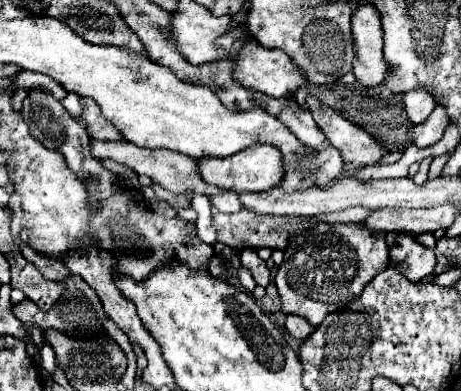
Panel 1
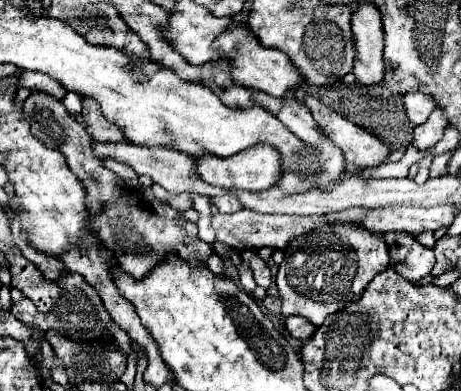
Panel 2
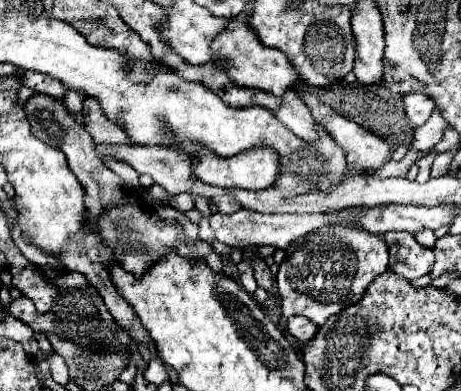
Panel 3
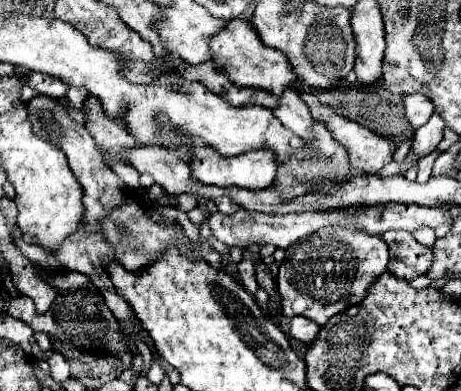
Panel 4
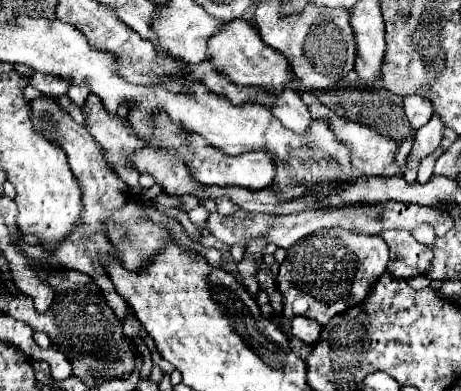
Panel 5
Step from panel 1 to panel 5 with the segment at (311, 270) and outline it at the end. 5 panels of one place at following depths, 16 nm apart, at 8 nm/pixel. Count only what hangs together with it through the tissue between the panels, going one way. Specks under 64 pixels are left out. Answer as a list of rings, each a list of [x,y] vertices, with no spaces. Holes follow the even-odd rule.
[[[326,228],[298,240],[288,248],[288,256],[280,264],[276,278],[284,296],[284,316],[304,316],[328,324],[332,316],[364,302],[372,284],[386,272],[388,260],[388,246],[380,236],[358,234],[344,228]]]

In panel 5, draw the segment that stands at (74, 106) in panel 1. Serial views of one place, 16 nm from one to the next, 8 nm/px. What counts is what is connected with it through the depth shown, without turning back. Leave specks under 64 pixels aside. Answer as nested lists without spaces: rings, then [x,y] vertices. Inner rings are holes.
[[[76,84],[76,88],[72,88],[72,86],[70,86],[68,94],[70,94],[70,98],[74,100],[74,104],[76,104],[76,106],[82,106],[82,104],[84,104],[84,100],[86,100],[86,96],[88,96],[90,92],[88,92],[88,88],[84,88],[84,84]]]

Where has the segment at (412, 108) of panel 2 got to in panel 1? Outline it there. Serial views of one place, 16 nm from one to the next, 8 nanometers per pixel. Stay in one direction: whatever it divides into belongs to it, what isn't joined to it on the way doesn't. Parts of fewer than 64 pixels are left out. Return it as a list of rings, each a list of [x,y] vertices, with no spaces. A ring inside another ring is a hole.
[[[418,88],[404,94],[404,106],[406,106],[406,114],[410,122],[416,126],[416,124],[422,124],[430,116],[430,112],[436,108],[436,100],[432,94]]]

